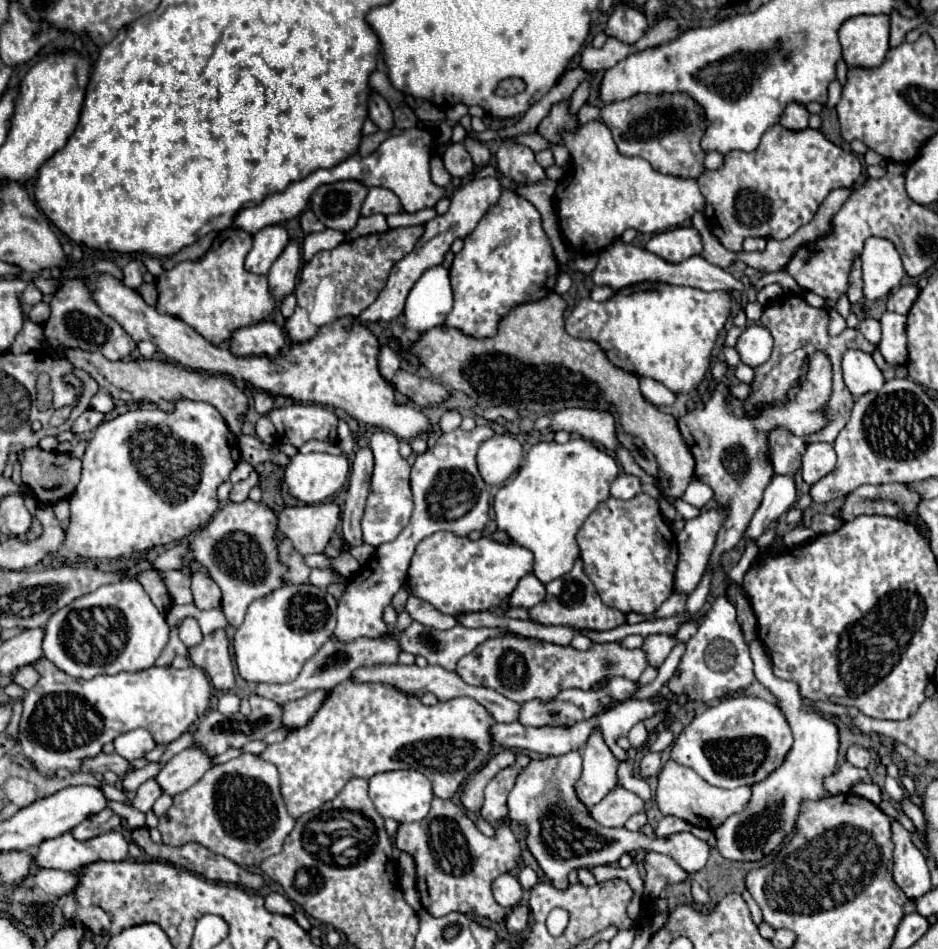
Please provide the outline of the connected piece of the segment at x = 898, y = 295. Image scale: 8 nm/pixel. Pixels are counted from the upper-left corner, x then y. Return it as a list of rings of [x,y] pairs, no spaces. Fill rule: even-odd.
[[[904,284],[904,286],[896,288],[896,290],[888,296],[886,306],[888,306],[888,310],[892,310],[892,312],[908,312],[910,306],[914,304],[916,296],[918,296],[918,286],[916,286],[916,284]]]

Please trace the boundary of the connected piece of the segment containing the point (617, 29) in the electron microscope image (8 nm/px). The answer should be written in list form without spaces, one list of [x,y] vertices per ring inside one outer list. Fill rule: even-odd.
[[[628,2],[616,4],[606,24],[606,34],[626,44],[636,42],[646,30],[648,30],[648,20],[644,12]]]

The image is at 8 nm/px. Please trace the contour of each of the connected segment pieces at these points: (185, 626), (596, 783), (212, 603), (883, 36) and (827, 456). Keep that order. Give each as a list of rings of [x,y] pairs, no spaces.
[[[186,618],[180,626],[180,640],[184,642],[184,646],[190,650],[196,644],[202,642],[202,632],[198,628],[198,622],[194,618]]]
[[[598,730],[590,734],[582,756],[584,756],[584,770],[580,780],[576,782],[576,796],[590,808],[596,802],[600,802],[612,788],[616,788],[618,760],[604,744]]]
[[[194,574],[192,576],[192,594],[194,594],[194,604],[200,610],[210,610],[210,608],[220,606],[220,588],[212,578]]]
[[[854,16],[840,26],[842,56],[848,66],[880,66],[888,52],[890,16]]]
[[[824,442],[810,444],[802,456],[802,478],[806,484],[814,484],[822,476],[832,472],[834,466],[836,466],[836,452],[832,444]]]

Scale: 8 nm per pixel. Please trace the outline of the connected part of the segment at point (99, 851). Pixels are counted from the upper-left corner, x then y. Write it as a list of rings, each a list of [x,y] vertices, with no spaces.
[[[64,832],[62,836],[58,838],[50,838],[50,840],[44,840],[38,850],[32,854],[36,866],[40,868],[56,868],[56,870],[66,870],[66,872],[80,872],[82,868],[86,868],[88,864],[94,864],[94,862],[120,862],[120,860],[126,860],[128,858],[128,842],[124,840],[124,836],[120,832],[106,832],[106,834],[100,834],[92,840],[86,840],[86,842],[80,842],[76,840],[70,832]]]

